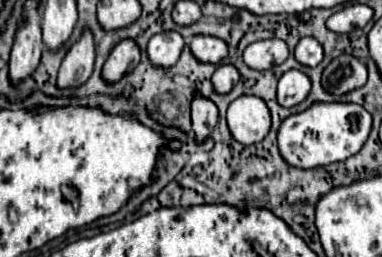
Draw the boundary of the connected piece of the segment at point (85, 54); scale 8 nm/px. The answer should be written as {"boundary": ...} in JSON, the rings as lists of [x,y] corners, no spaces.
{"boundary":[[[83,32],[81,40],[63,58],[57,76],[57,88],[77,88],[89,80],[95,62],[95,46],[91,32]]]}

